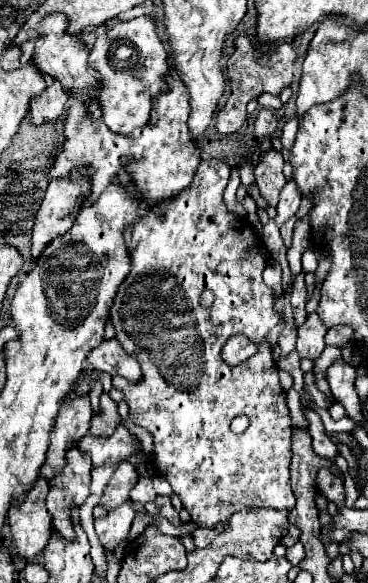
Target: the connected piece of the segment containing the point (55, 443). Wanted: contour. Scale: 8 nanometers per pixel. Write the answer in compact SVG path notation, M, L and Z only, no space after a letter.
M75 398L75 402L61 406L55 426L51 430L51 446L47 450L47 460L39 472L45 480L51 480L65 468L65 454L71 450L73 444L79 442L79 438L89 432L91 416L93 412L89 398Z

